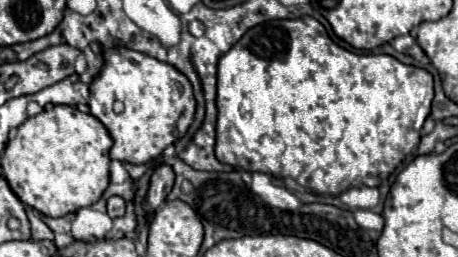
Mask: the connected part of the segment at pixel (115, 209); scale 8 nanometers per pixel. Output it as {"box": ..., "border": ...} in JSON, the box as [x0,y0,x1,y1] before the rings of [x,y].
{"box":[106,195,126,219],"border":[[[112,195],[108,201],[106,201],[106,213],[114,219],[114,217],[122,217],[126,211],[126,204],[122,197],[118,195]]]}

